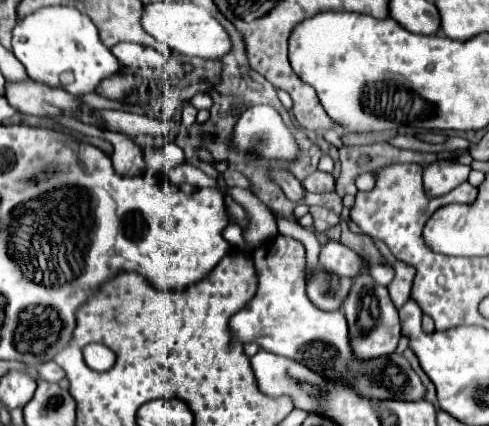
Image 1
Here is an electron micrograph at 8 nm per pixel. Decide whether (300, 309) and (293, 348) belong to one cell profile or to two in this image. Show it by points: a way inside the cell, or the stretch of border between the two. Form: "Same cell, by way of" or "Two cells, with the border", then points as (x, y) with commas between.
Same cell, by way of (294, 329)

